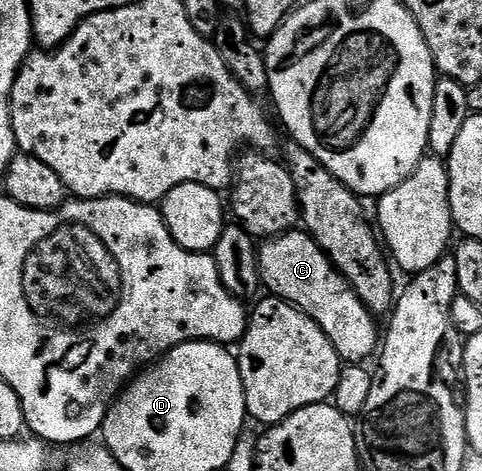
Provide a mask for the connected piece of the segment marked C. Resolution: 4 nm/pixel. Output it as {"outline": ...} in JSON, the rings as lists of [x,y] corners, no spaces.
{"outline":[[[295,229],[265,240],[258,253],[258,272],[262,274],[262,287],[273,298],[282,299],[299,307],[312,317],[316,325],[332,341],[338,358],[350,365],[362,365],[370,354],[380,347],[380,323],[376,316],[360,301],[350,283],[335,269],[314,237],[302,229]]]}

